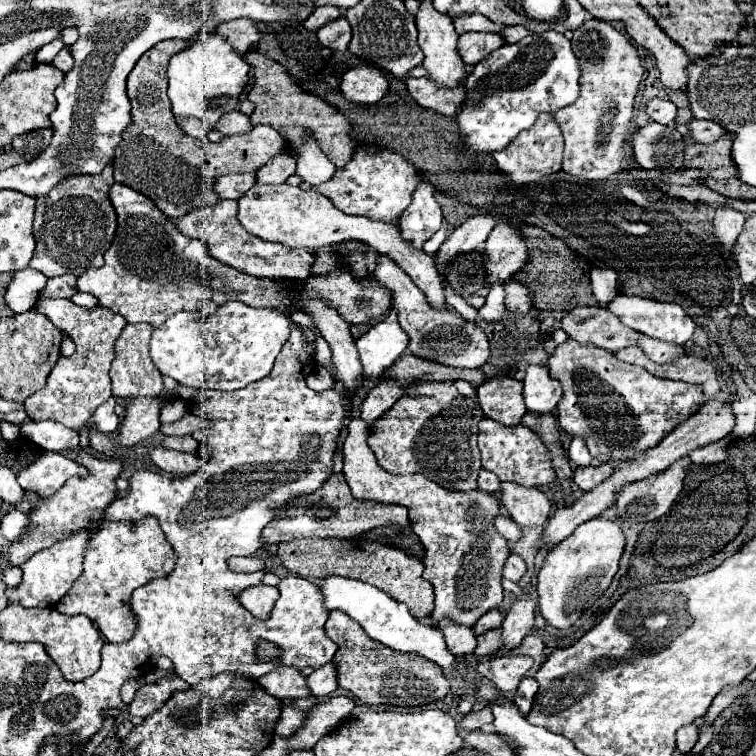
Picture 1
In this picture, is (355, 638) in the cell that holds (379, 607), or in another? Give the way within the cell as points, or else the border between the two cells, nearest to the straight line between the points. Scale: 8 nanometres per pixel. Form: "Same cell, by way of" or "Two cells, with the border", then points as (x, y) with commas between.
Two cells, with the border (329, 612), (333, 610), (343, 611), (350, 619), (356, 621), (364, 629), (370, 639), (396, 651), (413, 653)

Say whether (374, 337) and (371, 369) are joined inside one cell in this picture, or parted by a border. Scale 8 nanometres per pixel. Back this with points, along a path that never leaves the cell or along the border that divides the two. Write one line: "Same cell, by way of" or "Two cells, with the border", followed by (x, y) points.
Same cell, by way of (375, 353)

